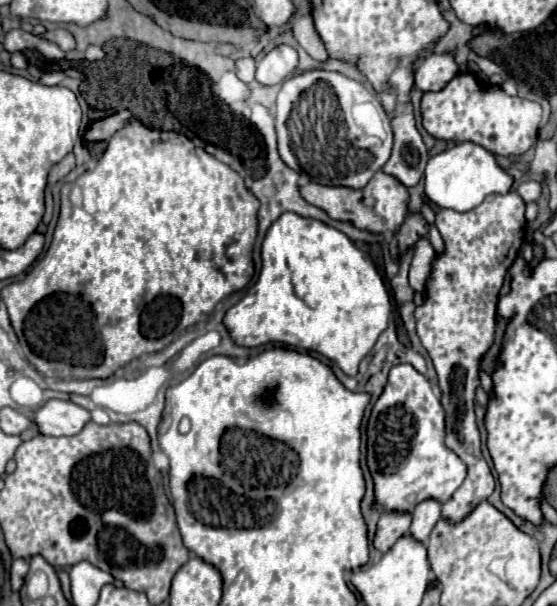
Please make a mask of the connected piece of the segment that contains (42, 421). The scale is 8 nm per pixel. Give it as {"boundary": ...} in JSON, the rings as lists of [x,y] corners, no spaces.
{"boundary":[[[52,399],[34,413],[36,427],[42,435],[78,435],[84,423],[90,423],[90,411],[74,405],[72,401]]]}

